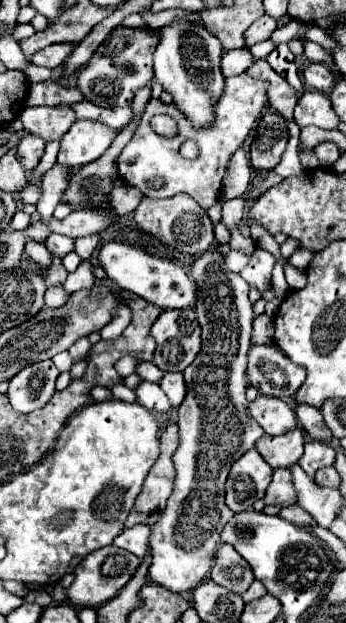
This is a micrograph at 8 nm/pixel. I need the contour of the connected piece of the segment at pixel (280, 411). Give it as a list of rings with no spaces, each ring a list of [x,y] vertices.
[[[259,395],[249,405],[249,413],[267,435],[285,435],[285,431],[293,431],[293,427],[297,427],[295,413],[285,401],[277,397]]]

